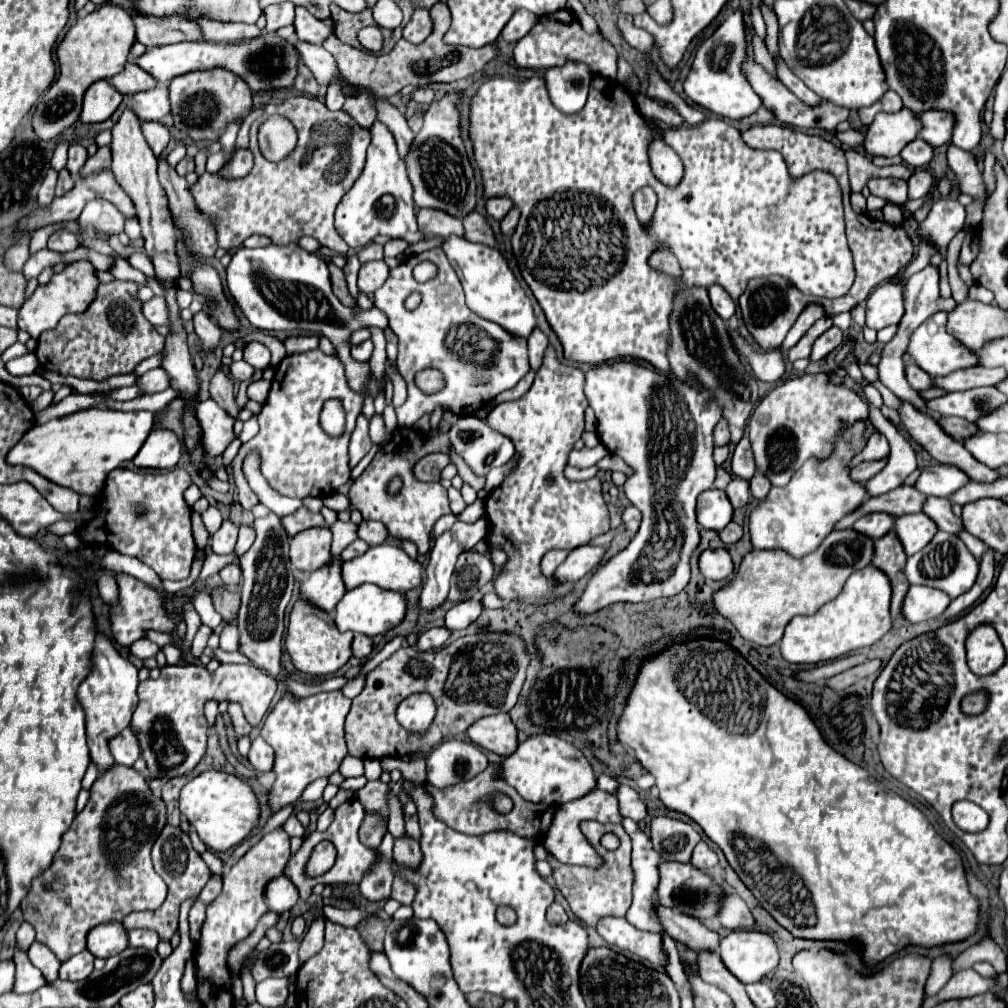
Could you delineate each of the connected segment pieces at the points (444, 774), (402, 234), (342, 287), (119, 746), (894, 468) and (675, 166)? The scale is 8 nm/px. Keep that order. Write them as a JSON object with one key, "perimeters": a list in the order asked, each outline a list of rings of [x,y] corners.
{"perimeters":[[[[448,739],[430,751],[426,757],[428,765],[428,783],[434,787],[448,787],[462,781],[468,781],[482,773],[488,767],[488,757],[480,751],[480,747],[460,741]]],[[[378,119],[370,127],[370,133],[372,143],[368,147],[366,167],[356,185],[342,197],[340,205],[336,207],[336,231],[350,249],[366,247],[376,235],[390,235],[394,239],[418,243],[424,239],[424,235],[418,231],[416,225],[412,185],[408,181],[406,165],[398,155],[394,135]]],[[[328,263],[328,267],[330,267],[330,277],[332,277],[332,289],[334,289],[334,293],[336,293],[336,297],[344,303],[344,305],[348,305],[348,307],[354,307],[356,305],[356,301],[354,301],[354,297],[350,295],[350,291],[348,291],[348,285],[346,285],[346,275],[344,275],[344,271],[342,269],[338,269],[334,263]]],[[[124,729],[118,737],[110,741],[110,751],[116,763],[132,767],[134,761],[140,757],[140,745],[136,741],[136,733],[132,733],[132,729]]],[[[892,431],[886,439],[890,441],[890,457],[886,467],[864,483],[868,497],[878,497],[900,487],[908,475],[916,471],[916,455],[912,445],[898,431]]],[[[660,131],[652,135],[652,145],[648,155],[656,179],[660,179],[668,187],[676,187],[680,183],[680,177],[684,177],[684,165],[680,165],[680,157],[676,157],[674,149],[670,145],[664,145]]]]}

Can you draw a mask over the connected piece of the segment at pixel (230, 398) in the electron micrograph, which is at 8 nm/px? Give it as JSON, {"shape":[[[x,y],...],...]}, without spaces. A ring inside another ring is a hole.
{"shape":[[[220,367],[214,373],[214,377],[210,381],[210,395],[232,417],[238,415],[238,407],[236,407],[236,401],[234,401],[234,379],[230,377],[230,371],[226,367]]]}

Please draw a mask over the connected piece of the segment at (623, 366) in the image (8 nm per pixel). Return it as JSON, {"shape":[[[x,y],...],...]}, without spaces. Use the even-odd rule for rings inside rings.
{"shape":[[[606,361],[586,371],[586,397],[598,419],[598,437],[602,445],[620,455],[632,469],[634,475],[626,479],[624,493],[644,515],[638,535],[630,545],[614,555],[608,563],[600,565],[590,577],[584,593],[574,603],[574,613],[586,617],[612,603],[642,603],[658,597],[678,595],[690,579],[690,555],[700,543],[696,523],[696,497],[710,489],[716,477],[716,465],[712,459],[714,451],[714,427],[722,419],[722,407],[714,395],[702,385],[690,385],[670,373],[660,373],[644,361]]]}

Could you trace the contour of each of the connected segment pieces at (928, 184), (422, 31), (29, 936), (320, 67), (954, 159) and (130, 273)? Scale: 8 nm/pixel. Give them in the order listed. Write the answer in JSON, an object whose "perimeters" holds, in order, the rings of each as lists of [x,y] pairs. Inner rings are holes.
{"perimeters":[[[[916,171],[910,179],[908,179],[908,195],[910,199],[920,199],[924,197],[934,185],[934,177],[928,171]]],[[[414,7],[414,17],[404,27],[404,39],[410,43],[422,43],[432,33],[432,17],[428,7]]],[[[22,921],[20,929],[18,929],[18,933],[16,933],[18,945],[20,945],[24,951],[28,951],[28,947],[30,947],[32,941],[34,941],[34,937],[36,937],[36,933],[34,933],[32,925],[28,925],[28,921]]],[[[290,39],[296,51],[300,53],[300,59],[308,65],[308,69],[314,73],[318,83],[330,85],[334,79],[334,73],[338,73],[338,65],[334,57],[322,47],[322,45],[312,45],[300,39]]],[[[956,145],[948,147],[948,165],[952,167],[952,171],[958,177],[960,183],[960,191],[972,195],[974,199],[984,199],[984,183],[982,183],[982,175],[976,167],[976,159],[970,151],[962,151]]],[[[114,257],[114,263],[110,265],[108,273],[114,275],[116,279],[134,281],[134,283],[138,283],[138,285],[146,285],[146,283],[148,283],[148,277],[146,277],[144,273],[140,273],[138,269],[132,269],[124,257]]]]}

